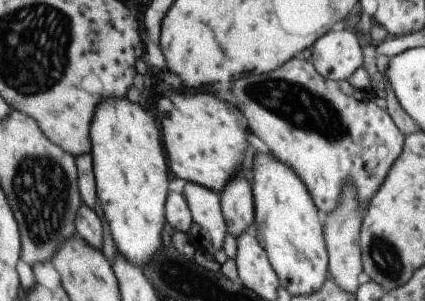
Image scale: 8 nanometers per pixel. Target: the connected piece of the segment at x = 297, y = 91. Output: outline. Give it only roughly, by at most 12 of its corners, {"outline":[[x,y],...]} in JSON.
{"outline":[[288,60],[234,83],[317,211],[364,209],[403,148],[373,91]]}

